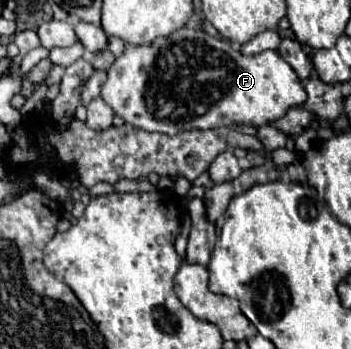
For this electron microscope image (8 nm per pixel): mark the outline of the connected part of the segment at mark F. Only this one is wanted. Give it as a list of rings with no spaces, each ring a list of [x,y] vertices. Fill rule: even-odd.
[[[181,27],[149,45],[127,45],[107,71],[101,97],[125,123],[177,135],[185,129],[217,129],[221,119],[223,125],[269,125],[281,119],[289,107],[303,105],[305,89],[277,51],[245,57],[225,39]],[[201,103],[205,103],[205,111],[197,111]]]

